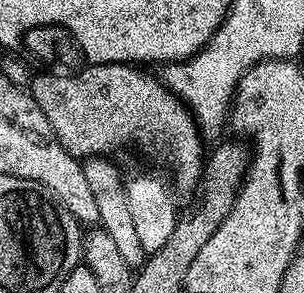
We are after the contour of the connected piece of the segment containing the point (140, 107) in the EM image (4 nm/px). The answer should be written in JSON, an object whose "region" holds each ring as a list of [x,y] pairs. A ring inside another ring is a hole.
{"region":[[[133,63],[120,65],[89,65],[73,75],[56,77],[56,72],[41,71],[28,82],[39,111],[47,115],[51,131],[63,143],[72,157],[84,159],[90,155],[109,155],[120,145],[134,141],[143,148],[153,148],[165,156],[173,168],[172,180],[176,188],[196,190],[203,168],[203,138],[189,108],[178,99],[156,76],[144,73],[144,68]],[[82,72],[82,73],[81,73]],[[81,73],[81,74],[80,74]],[[37,77],[37,78],[36,78]]]}

